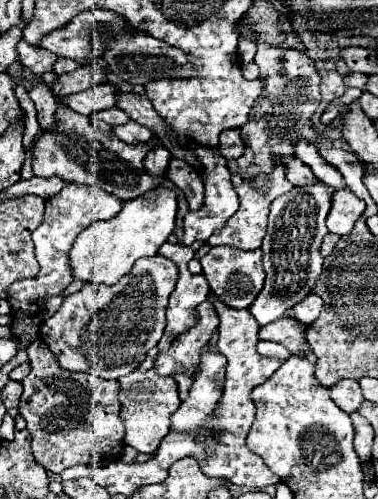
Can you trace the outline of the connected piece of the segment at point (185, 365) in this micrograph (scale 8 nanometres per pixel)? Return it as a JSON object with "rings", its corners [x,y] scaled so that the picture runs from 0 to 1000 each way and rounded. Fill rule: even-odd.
{"rings":[[[558,603],[532,607],[521,619],[521,647],[468,671],[442,703],[421,703],[405,727],[415,752],[463,756],[474,747],[505,760],[526,747],[532,707],[548,699],[563,667],[579,655],[579,635]]]}

